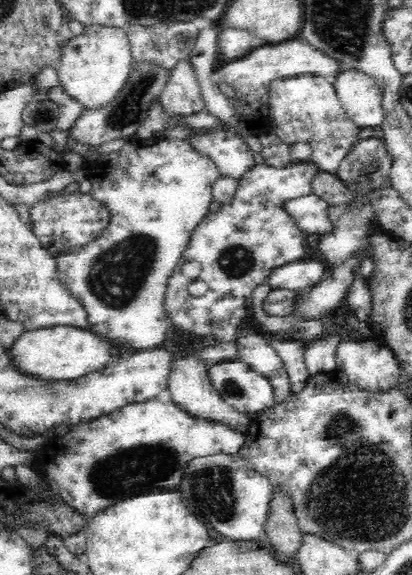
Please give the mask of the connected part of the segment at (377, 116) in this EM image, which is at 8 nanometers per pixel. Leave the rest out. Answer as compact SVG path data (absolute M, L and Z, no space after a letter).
M343 71L333 80L336 93L353 123L379 130L385 119L384 90L376 78L366 73Z

